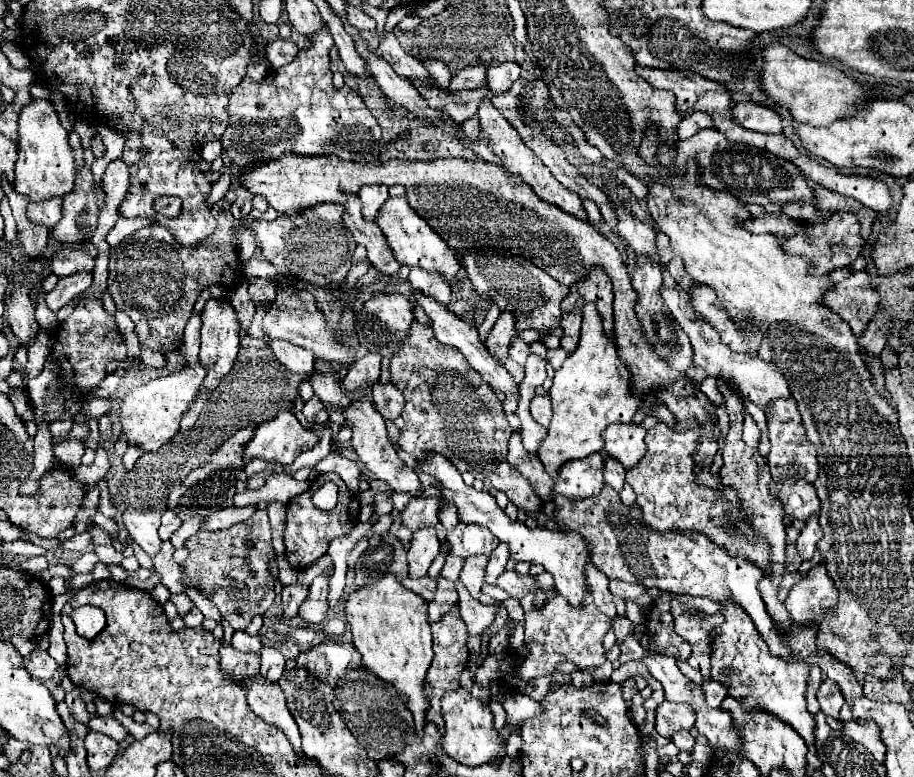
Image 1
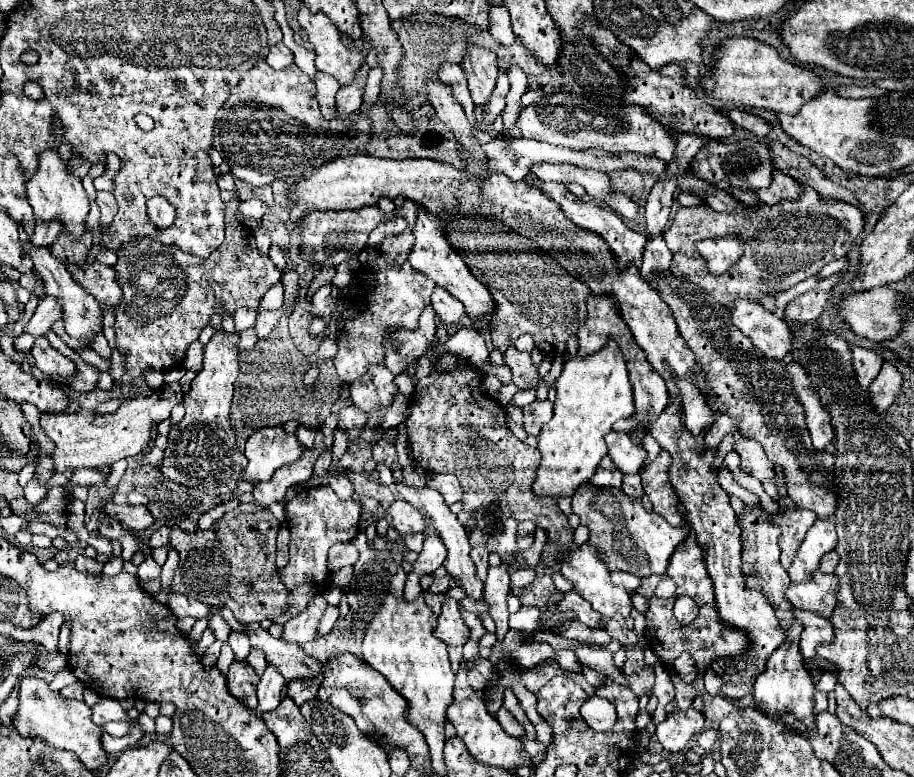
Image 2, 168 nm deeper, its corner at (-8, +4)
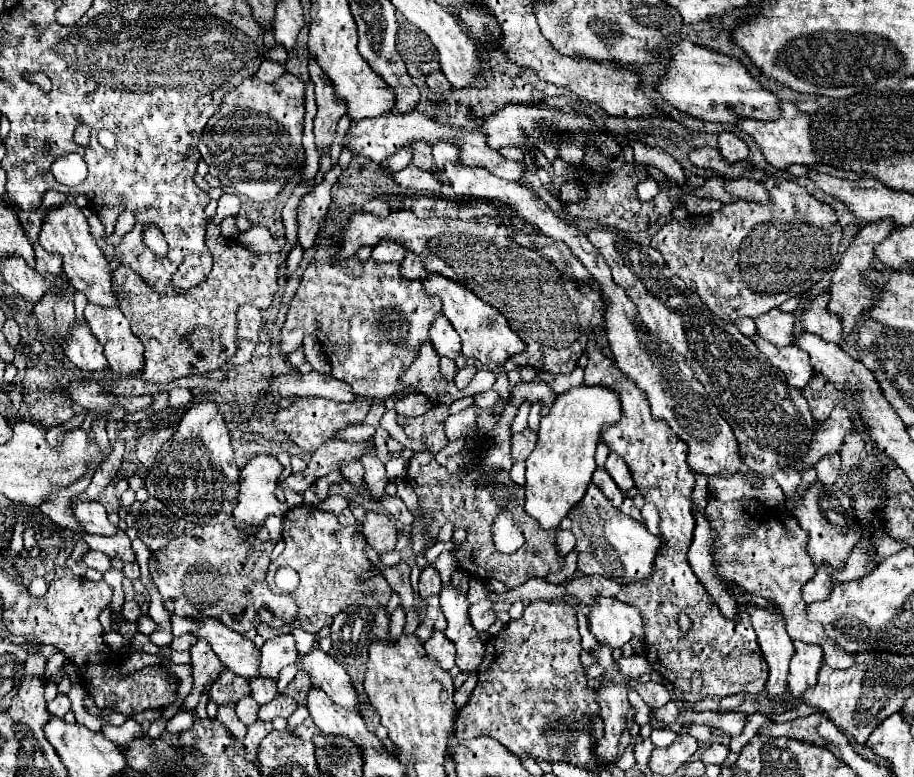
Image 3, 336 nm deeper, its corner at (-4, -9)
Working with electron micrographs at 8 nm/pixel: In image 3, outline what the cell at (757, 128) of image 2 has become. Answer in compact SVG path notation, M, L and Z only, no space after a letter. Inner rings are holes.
M724 131L720 133L718 137L718 147L720 147L720 153L726 161L734 163L734 161L740 161L740 159L746 159L750 155L750 149L748 145L734 133L730 131Z

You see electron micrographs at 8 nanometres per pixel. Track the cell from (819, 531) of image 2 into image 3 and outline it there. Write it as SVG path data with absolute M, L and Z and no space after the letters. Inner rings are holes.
M822 563L818 565L814 577L810 581L804 583L802 587L802 599L806 603L814 603L814 601L822 601L828 597L830 593L830 585L832 585L832 579L830 579L830 565L828 563Z

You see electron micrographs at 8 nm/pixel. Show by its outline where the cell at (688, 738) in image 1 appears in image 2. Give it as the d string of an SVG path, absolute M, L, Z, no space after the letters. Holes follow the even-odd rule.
M706 729L704 733L700 734L697 738L699 745L702 745L706 751L711 750L718 741L717 732L714 729Z

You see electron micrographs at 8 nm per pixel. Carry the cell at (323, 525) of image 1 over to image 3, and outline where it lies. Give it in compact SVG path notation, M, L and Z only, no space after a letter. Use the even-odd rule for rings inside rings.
M300 505L294 509L288 509L284 519L284 533L282 539L286 543L286 549L278 559L274 559L268 567L268 583L272 587L274 573L280 567L292 567L300 575L300 585L292 593L292 599L298 603L298 615L292 627L304 629L308 633L318 633L324 625L332 625L332 619L352 605L354 599L358 599L358 591L362 593L374 593L380 605L386 605L392 593L392 587L384 577L374 577L372 587L368 585L356 585L356 577L362 571L372 569L372 563L364 557L364 537L358 531L359 522L354 525L342 526L338 523L336 515L322 511L312 505Z

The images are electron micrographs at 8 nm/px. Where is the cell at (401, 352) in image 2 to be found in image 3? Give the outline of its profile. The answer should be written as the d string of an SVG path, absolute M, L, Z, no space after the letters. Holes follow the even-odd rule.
M430 341L422 343L418 349L418 355L414 363L402 373L400 381L404 385L414 385L418 393L424 393L432 403L452 403L460 395L456 385L450 385L442 379L438 369L438 353L434 351L434 345Z

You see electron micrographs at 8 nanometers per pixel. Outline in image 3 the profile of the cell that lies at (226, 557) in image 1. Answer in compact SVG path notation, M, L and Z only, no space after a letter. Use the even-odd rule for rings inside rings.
M232 521L188 527L184 535L152 553L150 577L170 615L214 617L236 633L246 633L260 623L272 629L282 629L294 623L298 609L290 595L276 595L266 583L272 549L272 541L244 535Z

